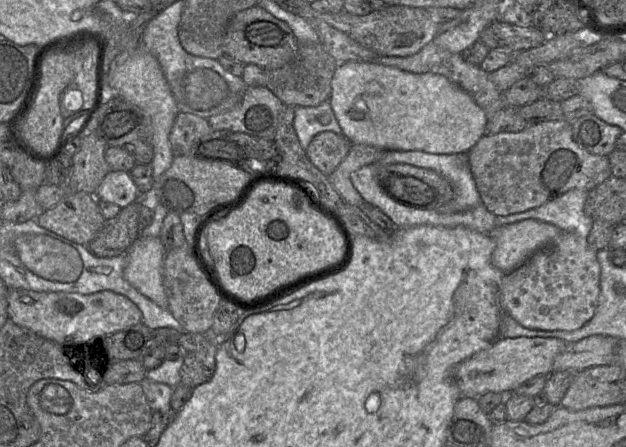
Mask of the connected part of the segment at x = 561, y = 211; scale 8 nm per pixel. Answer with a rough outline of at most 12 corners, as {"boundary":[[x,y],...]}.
{"boundary":[[572,189],[538,208],[496,216],[495,228],[534,219],[587,238],[587,190]]}

